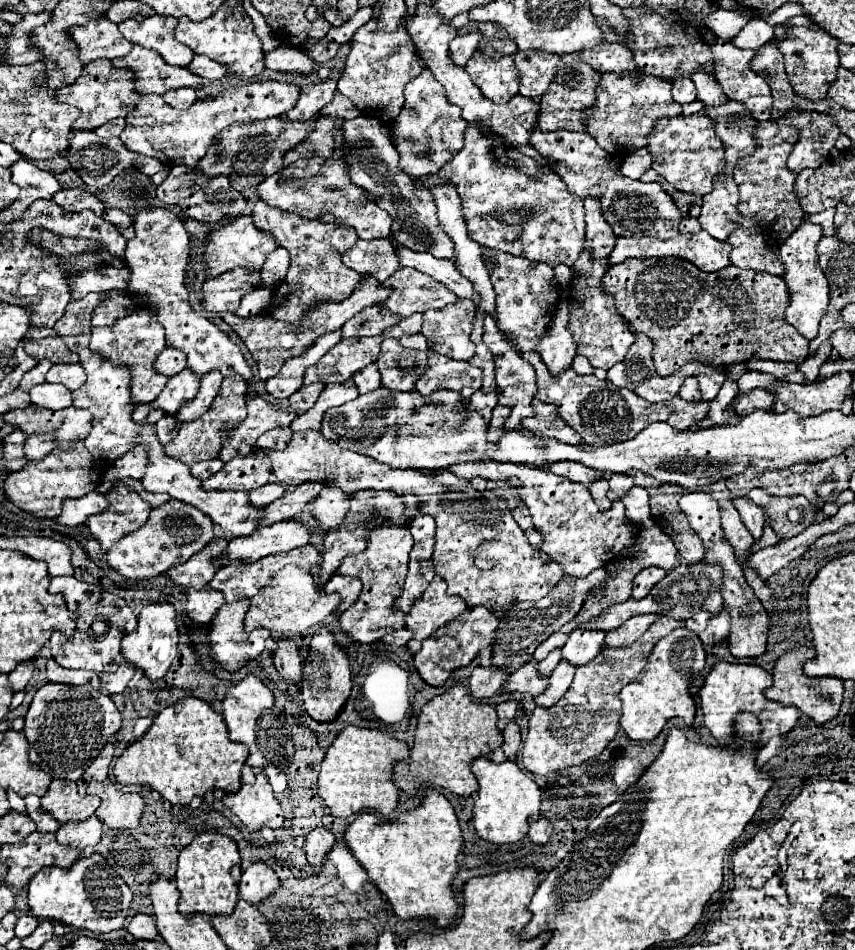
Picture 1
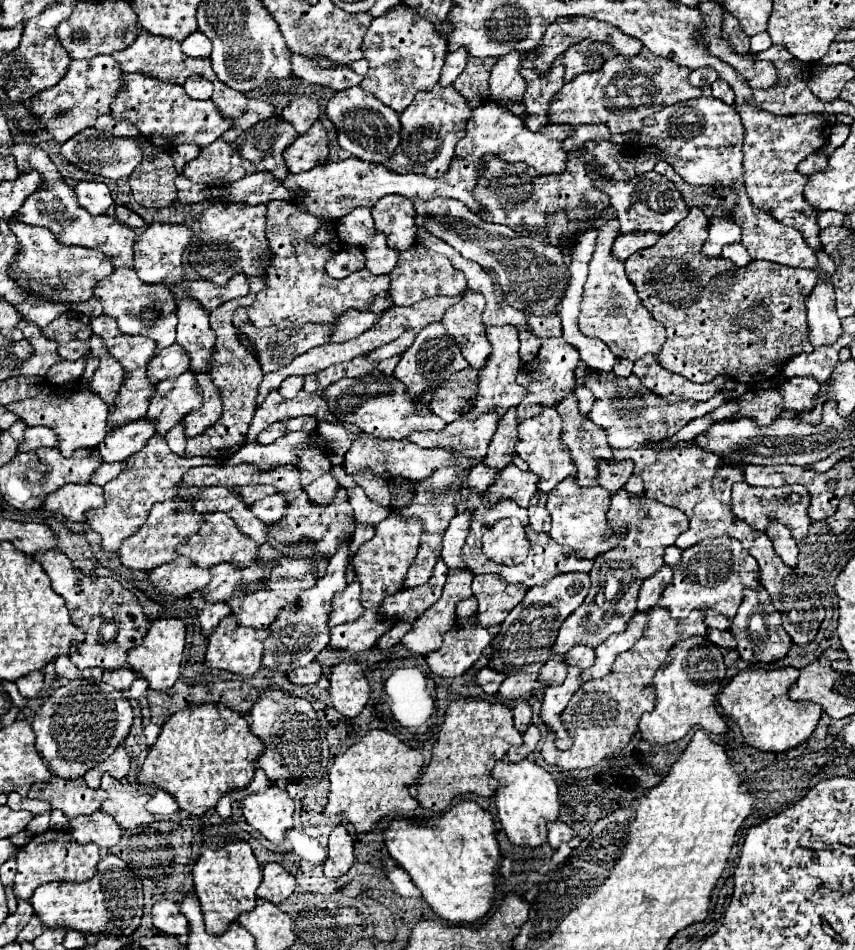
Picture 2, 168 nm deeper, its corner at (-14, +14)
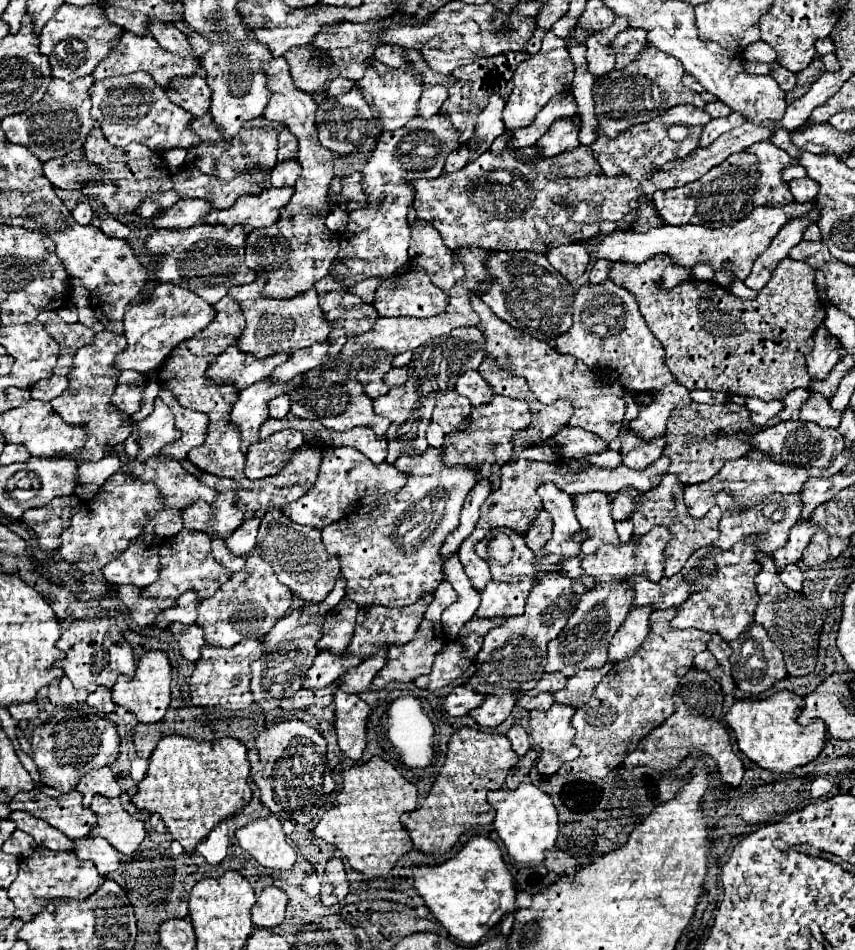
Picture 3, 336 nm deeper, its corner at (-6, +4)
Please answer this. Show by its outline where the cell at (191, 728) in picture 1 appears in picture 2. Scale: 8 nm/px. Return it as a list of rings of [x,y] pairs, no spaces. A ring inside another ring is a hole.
[[[200,704],[176,712],[162,726],[160,736],[156,744],[150,748],[142,772],[138,774],[138,784],[154,784],[156,788],[162,788],[164,792],[172,794],[180,810],[186,810],[190,816],[202,816],[204,812],[214,808],[224,794],[232,790],[242,790],[252,782],[256,760],[262,752],[264,752],[264,744],[260,742],[258,736],[250,732],[244,716],[226,708],[224,704]]]

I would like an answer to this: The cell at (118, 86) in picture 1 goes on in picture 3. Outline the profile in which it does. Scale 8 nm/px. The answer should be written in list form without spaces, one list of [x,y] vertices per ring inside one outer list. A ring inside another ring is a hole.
[[[88,76],[88,78],[78,78],[76,82],[64,82],[64,80],[60,80],[60,78],[52,78],[50,84],[48,84],[48,92],[44,94],[44,98],[42,98],[36,106],[30,106],[24,114],[8,116],[8,118],[2,120],[2,132],[6,134],[6,138],[8,138],[10,142],[28,146],[28,150],[32,150],[32,154],[34,154],[36,158],[40,158],[42,162],[52,160],[52,158],[66,156],[66,154],[70,154],[72,150],[82,148],[84,142],[86,142],[88,132],[96,126],[96,120],[90,116],[90,96],[88,96],[88,90],[90,90],[92,84],[94,84],[94,78],[92,78],[92,76]]]

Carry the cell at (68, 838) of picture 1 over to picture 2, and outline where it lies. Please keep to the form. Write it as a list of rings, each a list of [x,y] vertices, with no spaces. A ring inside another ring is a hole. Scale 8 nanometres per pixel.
[[[94,812],[92,816],[80,816],[76,820],[70,820],[70,834],[78,844],[94,842],[100,848],[114,848],[122,838],[122,828],[112,820],[112,816],[104,812]]]

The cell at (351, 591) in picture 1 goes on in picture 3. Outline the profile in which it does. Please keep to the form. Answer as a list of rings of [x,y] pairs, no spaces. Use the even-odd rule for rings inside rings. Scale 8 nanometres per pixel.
[[[329,612],[324,621],[324,636],[318,642],[318,650],[332,650],[336,654],[342,654],[352,640],[355,624],[343,619],[339,612]]]

